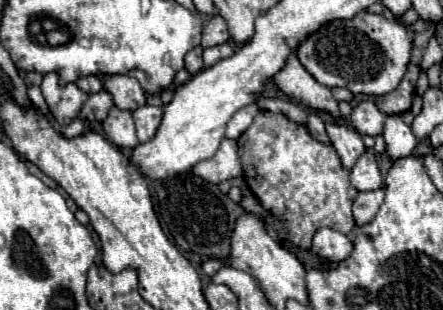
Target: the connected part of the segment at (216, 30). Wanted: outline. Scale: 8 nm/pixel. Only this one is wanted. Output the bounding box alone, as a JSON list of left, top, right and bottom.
[202,16,230,48]

